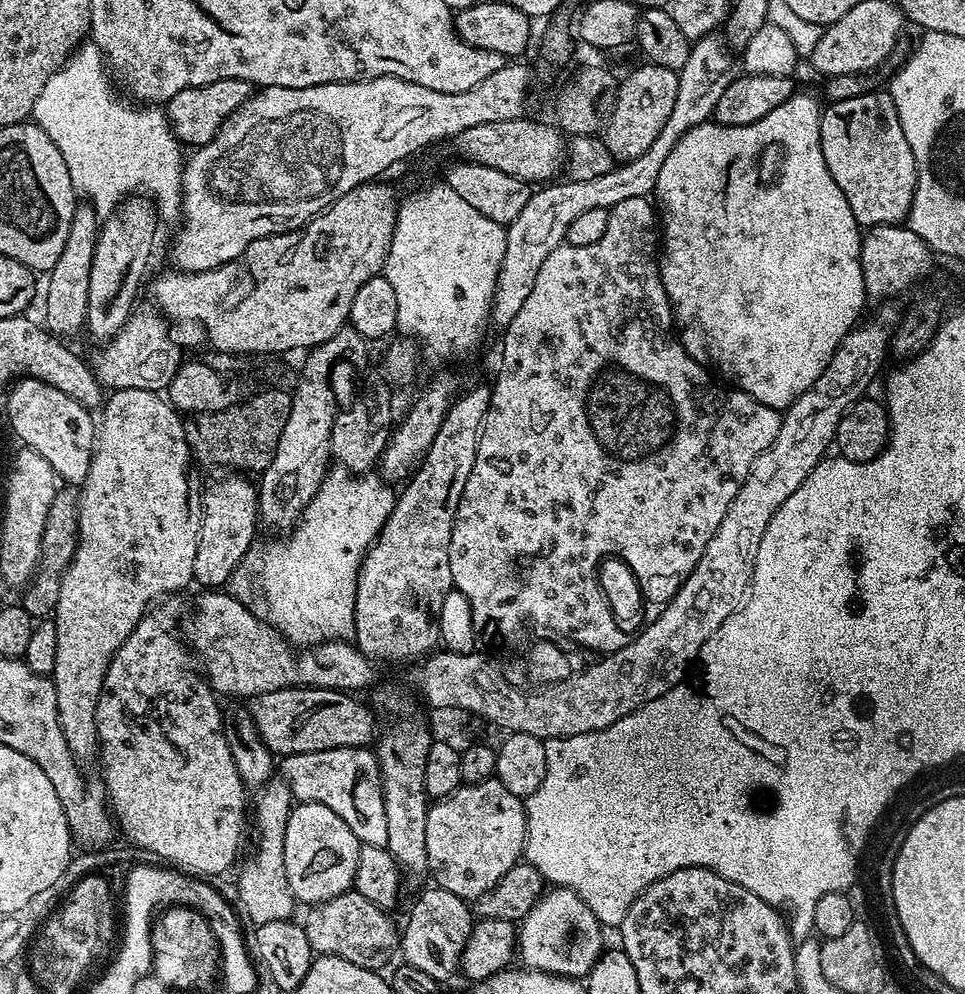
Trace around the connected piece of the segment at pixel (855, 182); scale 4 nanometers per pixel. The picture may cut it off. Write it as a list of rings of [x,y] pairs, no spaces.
[[[868,90],[862,96],[831,101],[820,114],[820,141],[822,158],[826,158],[826,166],[834,182],[838,182],[838,190],[846,194],[846,202],[850,202],[850,210],[861,226],[869,229],[879,224],[907,221],[908,211],[914,202],[916,163],[910,142],[906,142],[906,134],[902,134],[898,110],[887,91]]]

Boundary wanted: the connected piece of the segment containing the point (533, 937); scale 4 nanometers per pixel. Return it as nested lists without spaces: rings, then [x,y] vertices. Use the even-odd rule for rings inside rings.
[[[553,887],[545,891],[535,906],[525,914],[523,920],[519,921],[518,956],[519,959],[524,959],[523,967],[528,970],[549,972],[555,976],[584,978],[596,965],[600,953],[605,951],[604,935],[605,929],[598,922],[598,918],[594,918],[594,910],[586,906],[586,902],[579,894],[571,892],[568,888]]]

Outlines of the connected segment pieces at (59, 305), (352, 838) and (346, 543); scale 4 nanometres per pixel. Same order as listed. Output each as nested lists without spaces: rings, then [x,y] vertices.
[[[89,204],[77,205],[75,216],[71,219],[70,232],[61,257],[48,273],[46,286],[45,327],[50,334],[58,338],[68,338],[85,327],[88,314],[90,269],[93,266],[94,250],[97,244],[100,217],[96,209]]]
[[[300,802],[286,822],[284,861],[290,890],[301,905],[324,904],[355,885],[361,843],[354,830],[330,810],[330,806]]]
[[[333,467],[320,483],[318,494],[314,494],[301,514],[299,524],[285,535],[288,536],[285,540],[272,540],[264,545],[253,543],[252,549],[232,574],[232,595],[293,646],[324,644],[328,640],[351,641],[356,634],[356,591],[360,565],[396,505],[397,493],[387,487],[391,488],[379,475],[349,474],[344,468]]]

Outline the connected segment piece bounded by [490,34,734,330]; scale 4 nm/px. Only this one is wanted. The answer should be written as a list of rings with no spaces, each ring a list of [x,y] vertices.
[[[716,34],[703,36],[691,45],[689,58],[678,73],[678,98],[674,98],[674,110],[670,110],[670,118],[666,118],[662,134],[654,138],[646,154],[638,154],[638,158],[613,166],[610,174],[601,174],[599,178],[568,178],[565,179],[565,184],[548,182],[533,191],[522,214],[518,214],[518,218],[514,218],[514,222],[506,228],[506,254],[502,254],[502,266],[498,270],[490,317],[491,323],[497,324],[497,329],[507,328],[514,314],[522,310],[522,305],[538,279],[538,270],[542,270],[542,262],[546,262],[552,251],[565,243],[570,222],[574,222],[578,214],[586,214],[586,210],[595,208],[610,209],[618,206],[618,202],[626,202],[626,198],[651,197],[655,193],[662,165],[682,134],[712,120],[714,106],[718,106],[718,98],[722,98],[722,93],[734,75],[731,55],[733,53],[728,44]]]

